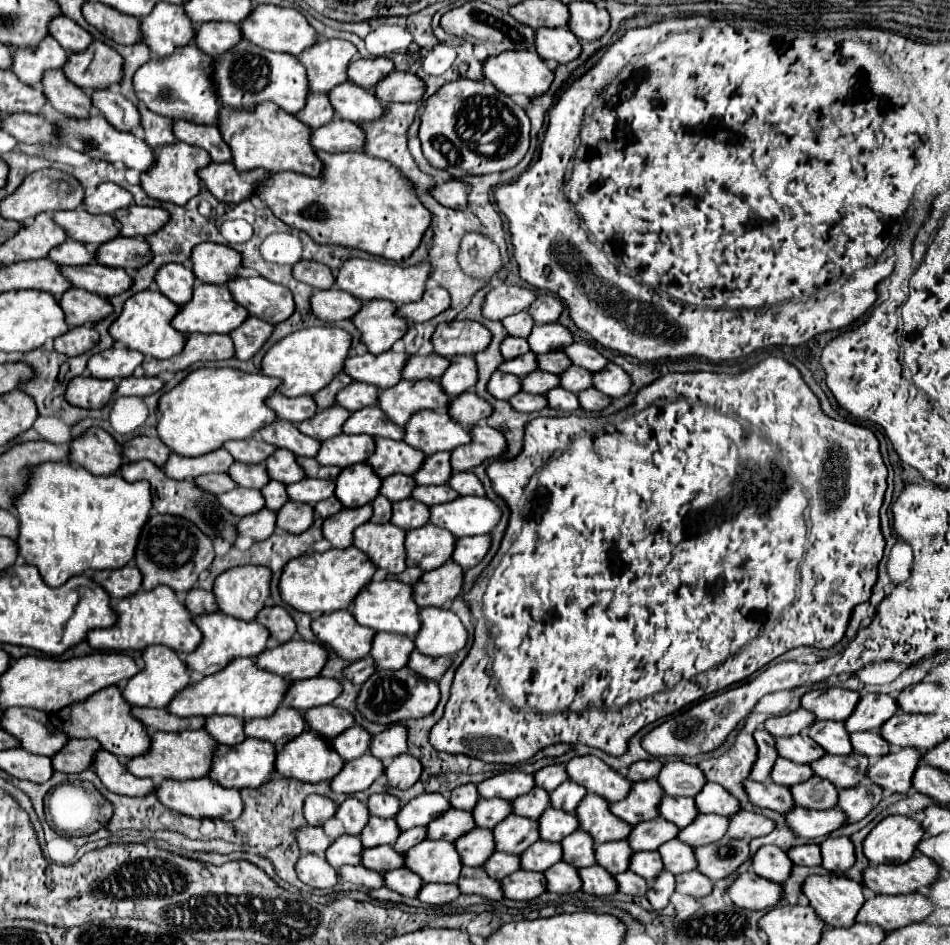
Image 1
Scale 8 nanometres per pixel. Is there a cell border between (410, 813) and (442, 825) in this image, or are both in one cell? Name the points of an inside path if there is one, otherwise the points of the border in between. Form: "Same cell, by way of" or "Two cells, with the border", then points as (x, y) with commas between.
Two cells, with the border (426, 827), (431, 820), (441, 816), (450, 807)

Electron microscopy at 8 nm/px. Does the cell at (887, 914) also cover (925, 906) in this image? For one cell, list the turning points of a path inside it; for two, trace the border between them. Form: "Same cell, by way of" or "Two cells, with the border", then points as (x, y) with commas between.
Same cell, by way of (907, 916)

